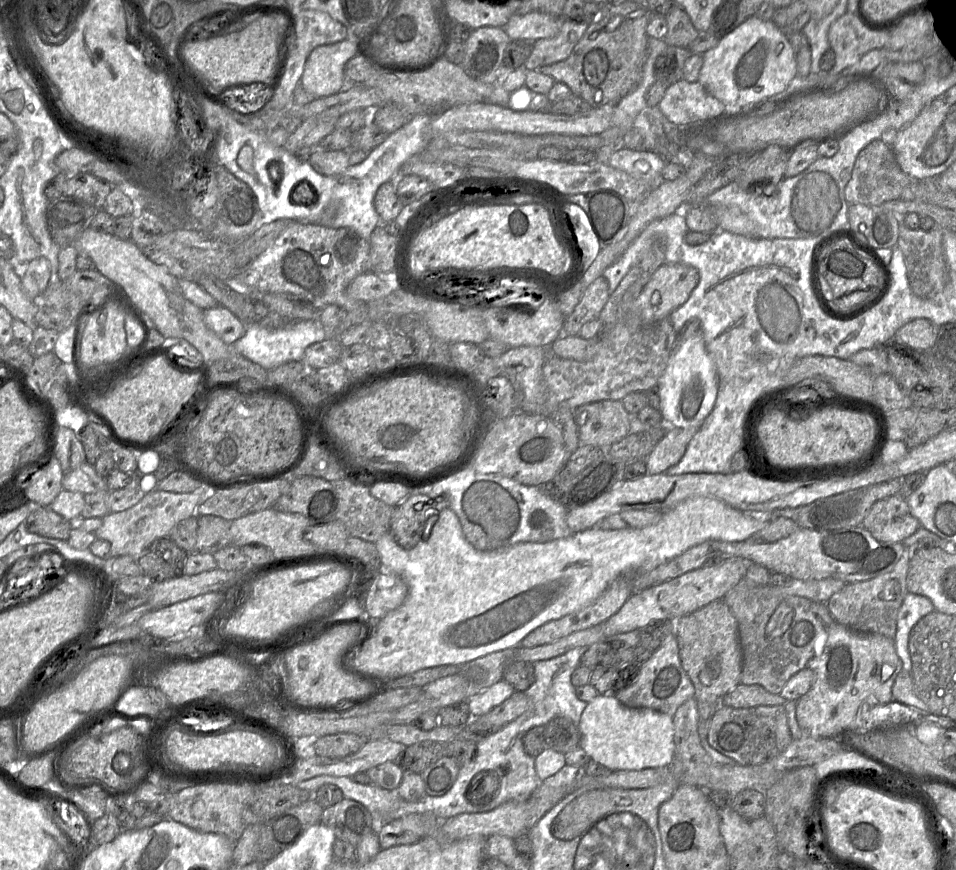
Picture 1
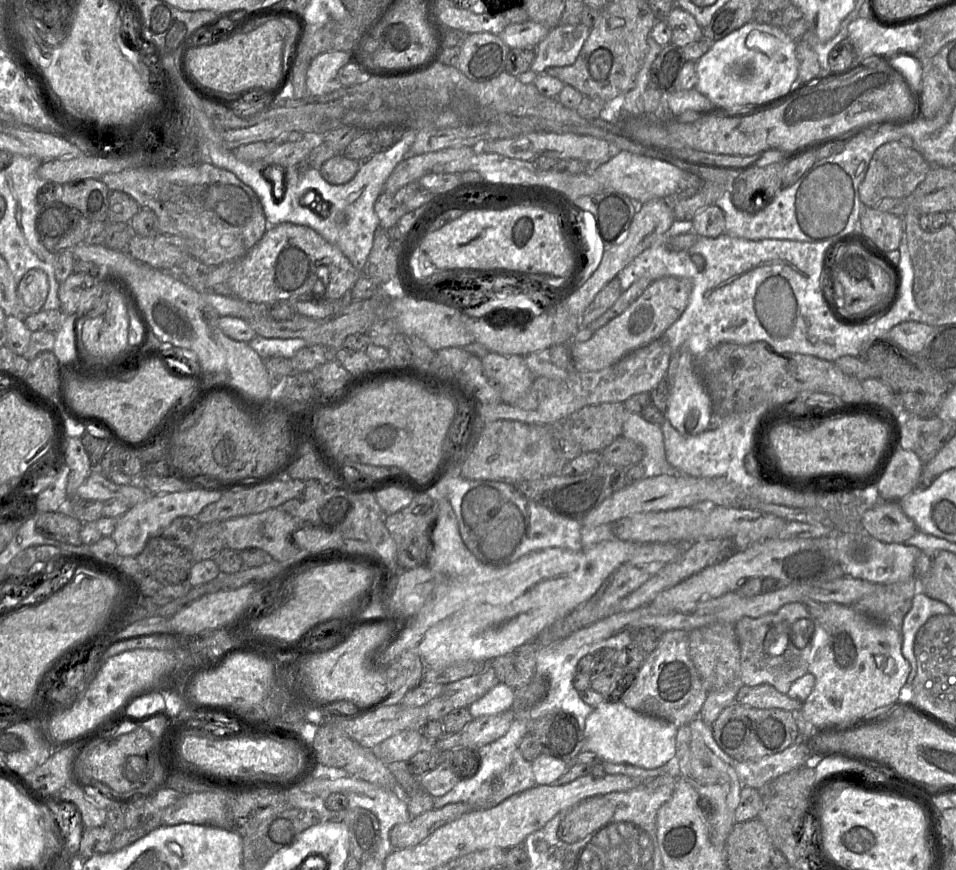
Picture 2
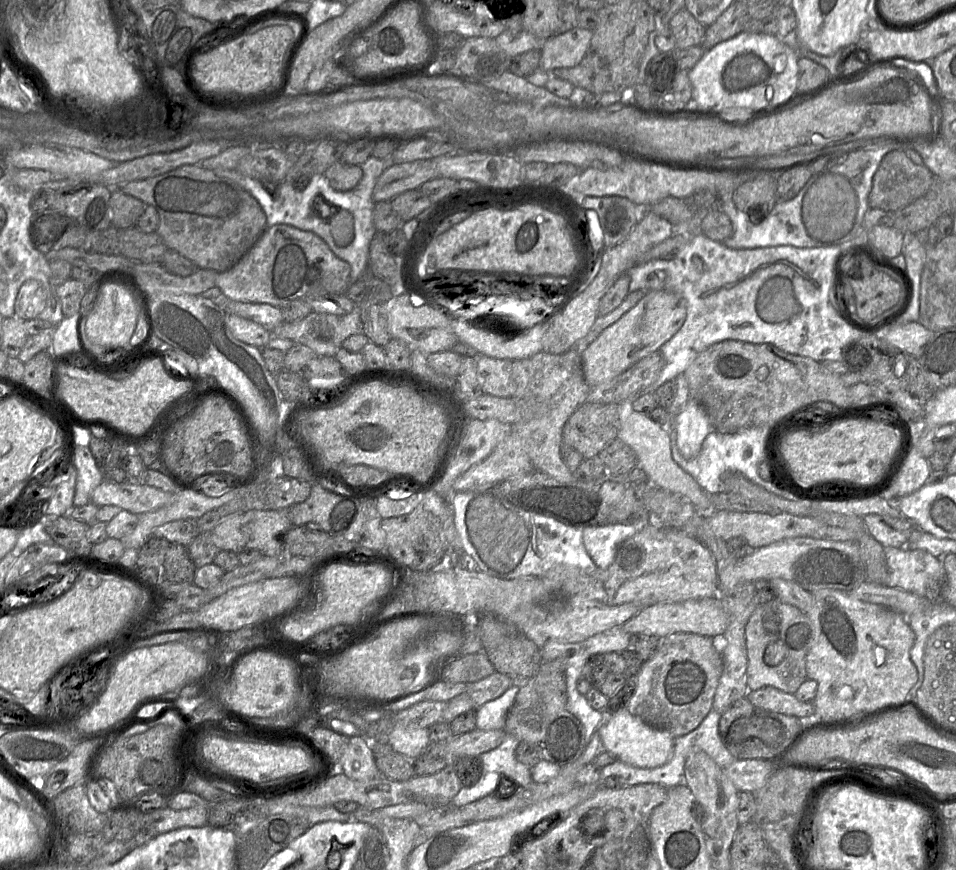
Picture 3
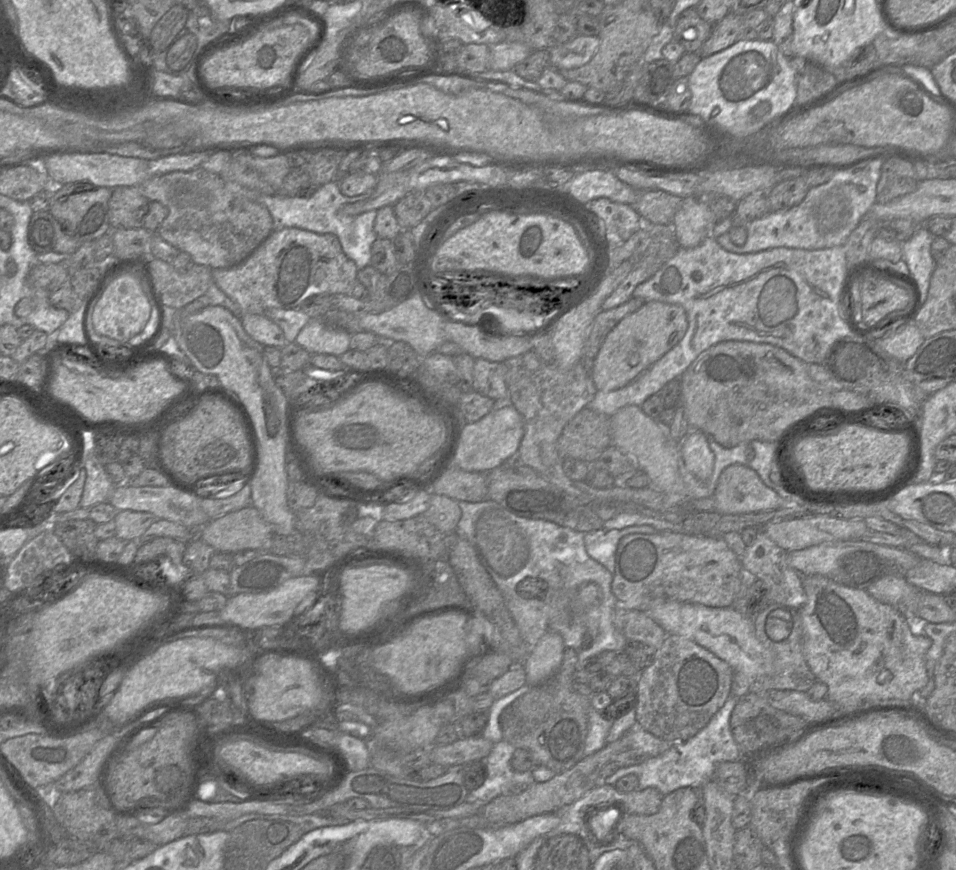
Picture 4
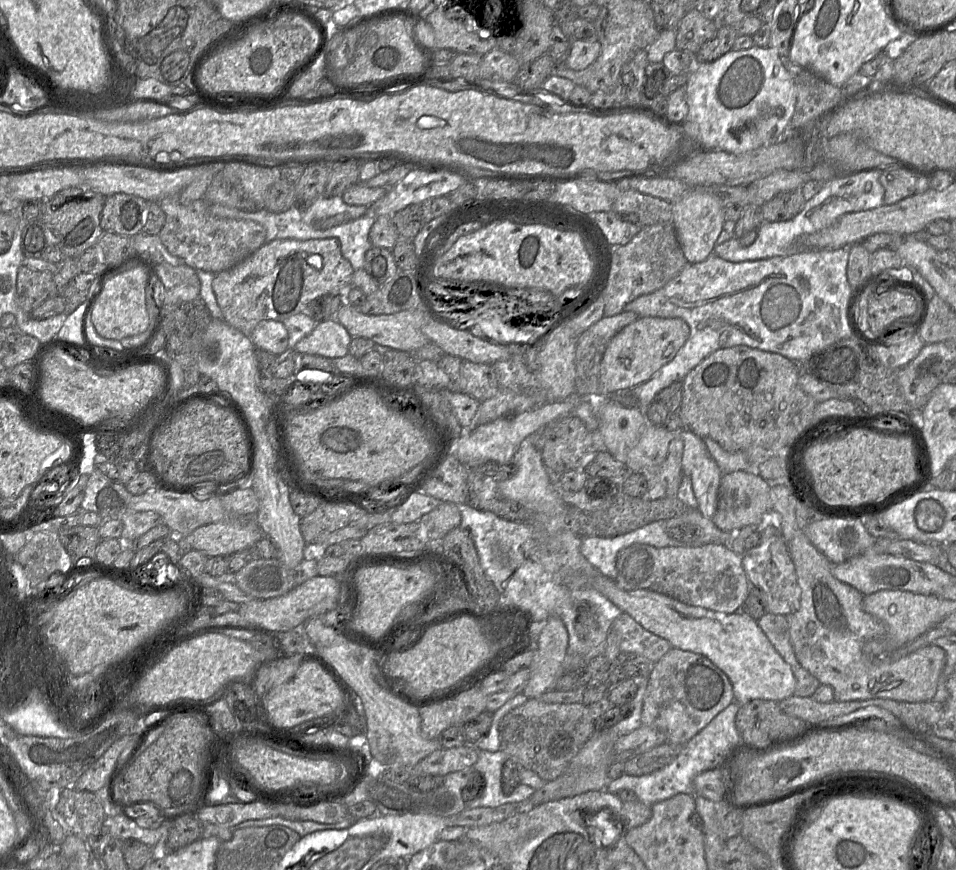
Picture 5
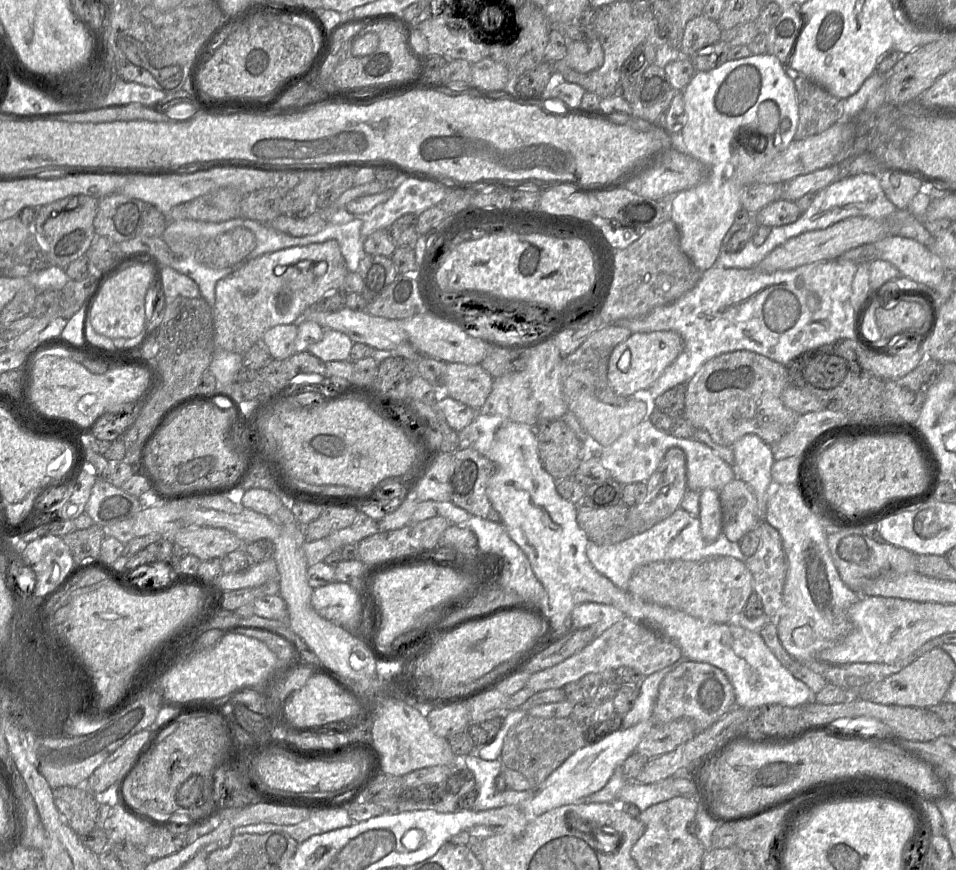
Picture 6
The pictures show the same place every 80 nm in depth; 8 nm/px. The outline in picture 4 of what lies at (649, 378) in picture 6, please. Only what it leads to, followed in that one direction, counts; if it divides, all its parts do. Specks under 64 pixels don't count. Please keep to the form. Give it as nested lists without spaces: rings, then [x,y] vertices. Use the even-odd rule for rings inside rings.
[[[659,301],[644,302],[635,312],[624,317],[607,334],[600,349],[592,361],[590,376],[597,391],[608,392],[623,388],[634,381],[641,373],[650,368],[664,354],[676,346],[684,337],[688,328],[685,310],[675,304]]]

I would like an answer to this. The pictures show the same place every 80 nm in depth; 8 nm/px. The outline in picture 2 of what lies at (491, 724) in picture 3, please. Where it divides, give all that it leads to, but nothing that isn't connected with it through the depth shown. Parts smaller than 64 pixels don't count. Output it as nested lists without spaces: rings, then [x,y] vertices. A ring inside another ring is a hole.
[[[499,682],[468,708],[472,719],[477,719],[509,710],[512,707],[513,701],[514,689],[503,682]]]

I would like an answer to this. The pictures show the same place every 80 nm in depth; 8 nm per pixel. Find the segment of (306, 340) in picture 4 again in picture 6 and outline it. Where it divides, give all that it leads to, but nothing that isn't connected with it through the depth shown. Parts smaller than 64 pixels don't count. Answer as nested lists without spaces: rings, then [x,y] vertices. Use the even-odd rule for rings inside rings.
[[[325,329],[323,338],[310,345],[307,351],[324,362],[344,361],[349,359],[352,346],[353,341],[346,334]]]

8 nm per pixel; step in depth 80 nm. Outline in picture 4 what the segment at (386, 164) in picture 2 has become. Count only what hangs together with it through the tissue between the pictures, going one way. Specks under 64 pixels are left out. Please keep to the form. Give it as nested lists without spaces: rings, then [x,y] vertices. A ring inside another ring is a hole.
[[[222,177],[221,179],[228,190],[249,200],[261,203],[272,218],[273,231],[284,228],[298,228],[317,234],[332,234],[338,238],[342,251],[355,263],[358,271],[370,265],[371,248],[378,238],[374,231],[376,210],[367,211],[359,215],[344,215],[343,207],[358,201],[358,196],[347,197],[343,195],[337,181],[328,182],[314,189],[309,196],[287,197],[278,194],[260,194],[236,182],[227,181]]]

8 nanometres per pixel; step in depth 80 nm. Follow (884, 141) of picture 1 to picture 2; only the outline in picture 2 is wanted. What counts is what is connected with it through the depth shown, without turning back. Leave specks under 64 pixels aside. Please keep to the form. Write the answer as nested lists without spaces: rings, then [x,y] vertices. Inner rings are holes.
[[[902,142],[881,145],[873,154],[864,180],[859,187],[863,207],[873,208],[883,199],[905,200],[925,180],[932,165],[916,149],[906,147]]]

